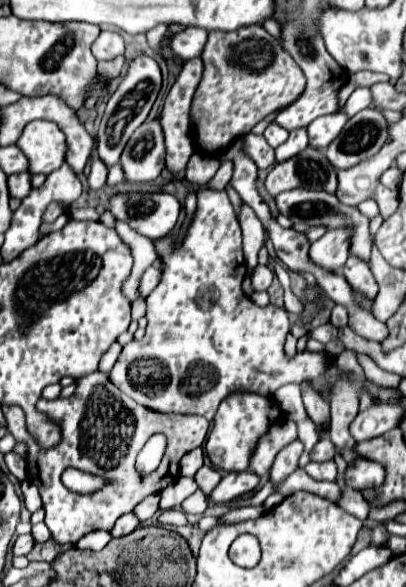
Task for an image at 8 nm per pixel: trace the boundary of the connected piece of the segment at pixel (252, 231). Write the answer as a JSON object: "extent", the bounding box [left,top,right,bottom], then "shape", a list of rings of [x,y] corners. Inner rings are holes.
{"extent":[238,205,264,267],"shape":[[[248,205],[242,207],[242,213],[240,213],[238,221],[240,221],[240,227],[242,227],[242,235],[244,235],[246,265],[256,267],[258,265],[258,251],[264,243],[264,227]]]}

